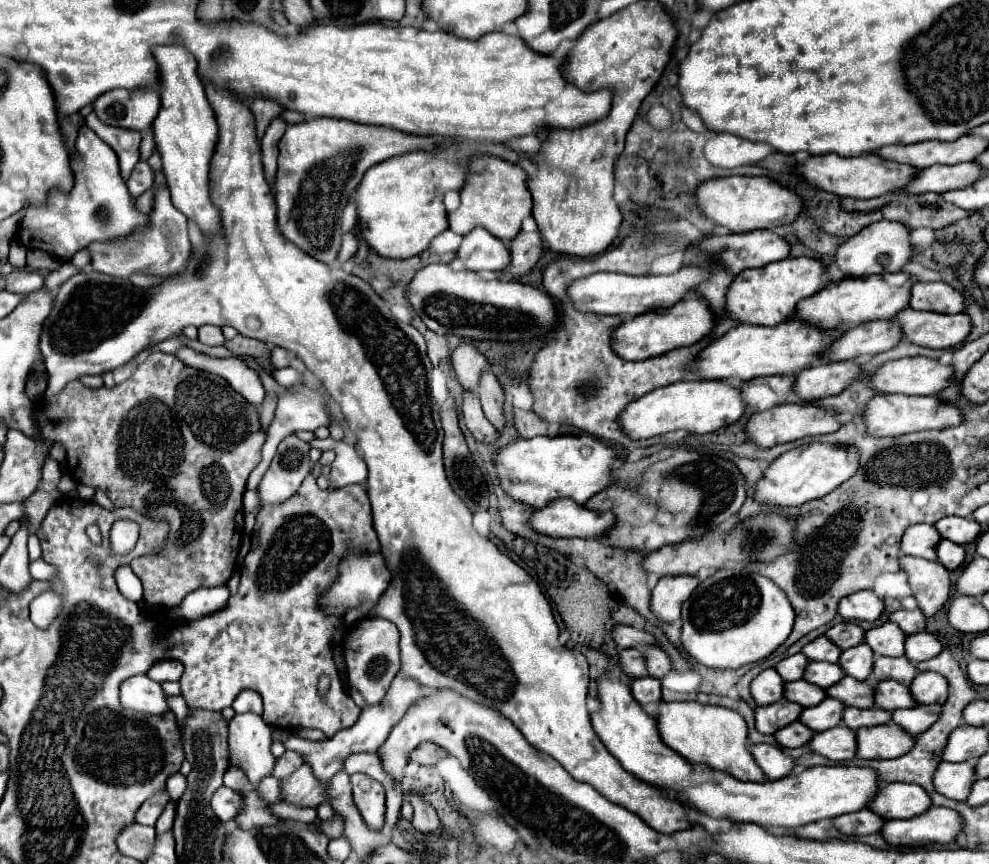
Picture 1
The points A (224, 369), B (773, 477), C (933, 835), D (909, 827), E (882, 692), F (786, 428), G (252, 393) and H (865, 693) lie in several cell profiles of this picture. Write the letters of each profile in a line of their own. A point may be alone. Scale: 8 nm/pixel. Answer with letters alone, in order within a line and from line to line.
A G
B
C D
E
F
H

